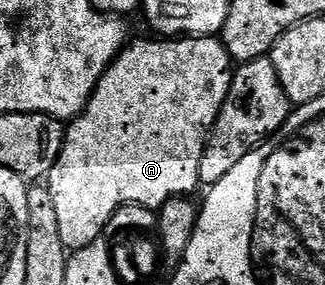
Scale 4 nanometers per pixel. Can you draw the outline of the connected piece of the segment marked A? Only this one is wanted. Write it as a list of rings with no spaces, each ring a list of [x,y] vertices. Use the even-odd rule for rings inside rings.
[[[216,37],[152,38],[156,39],[133,38],[117,55],[116,60],[109,65],[104,76],[98,81],[90,101],[84,106],[84,111],[67,124],[62,153],[52,172],[46,176],[46,185],[50,189],[50,197],[54,197],[54,209],[58,213],[58,229],[62,233],[62,241],[64,246],[73,252],[81,251],[86,245],[90,245],[96,239],[101,238],[108,230],[110,217],[114,217],[116,210],[124,204],[133,203],[134,205],[159,209],[172,199],[191,196],[193,194],[191,191],[195,187],[201,186],[202,153],[204,146],[208,144],[208,134],[212,131],[218,113],[226,101],[226,93],[230,93],[234,60],[228,56],[228,50],[224,47],[223,42]]]

